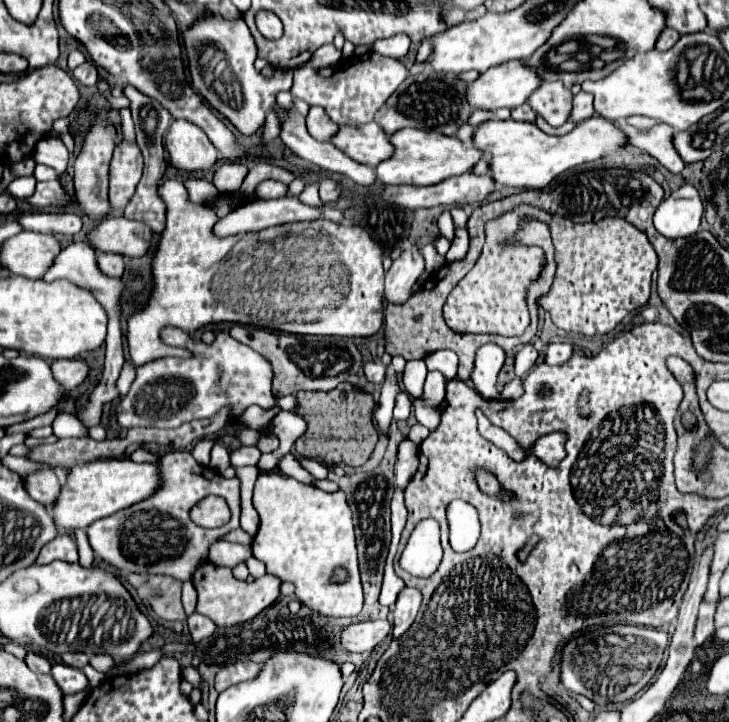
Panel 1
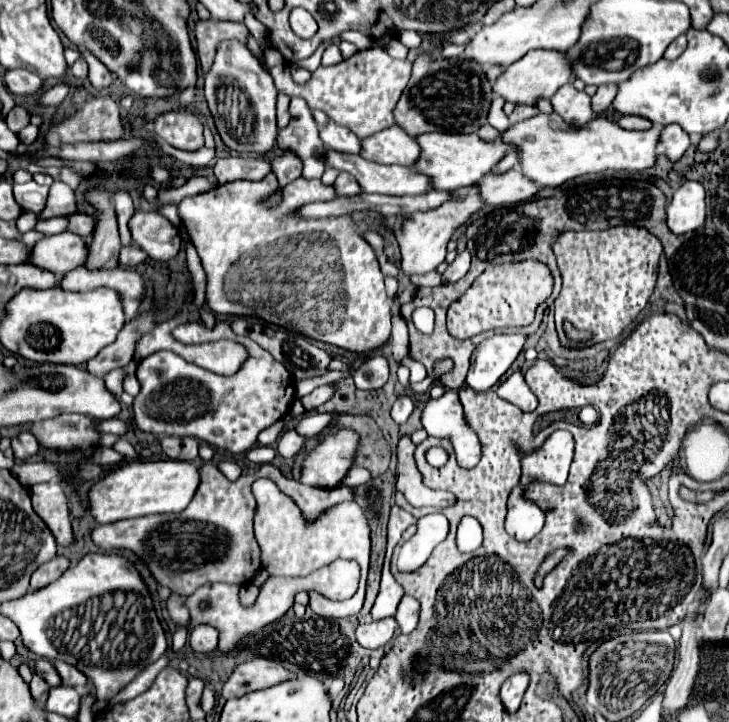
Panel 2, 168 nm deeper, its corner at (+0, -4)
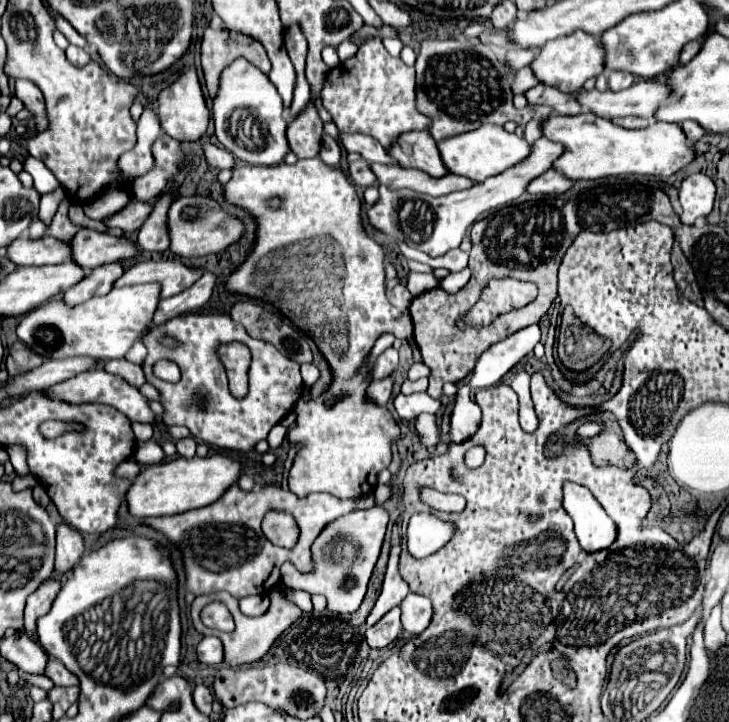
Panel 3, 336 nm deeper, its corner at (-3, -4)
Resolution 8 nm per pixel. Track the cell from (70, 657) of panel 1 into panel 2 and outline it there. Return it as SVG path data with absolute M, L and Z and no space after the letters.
M56 660L54 666L56 666L56 670L58 670L64 686L82 686L82 688L86 686L88 678L80 670L76 670L74 666L68 666L66 662L60 662L60 660Z

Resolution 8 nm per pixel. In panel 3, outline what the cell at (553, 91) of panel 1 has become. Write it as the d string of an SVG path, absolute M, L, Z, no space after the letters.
M639 80L631 88L623 92L599 92L599 90L577 90L573 96L581 104L585 112L593 112L605 120L613 120L619 116L639 116L639 118L653 118L657 106L667 98L669 90L657 82L643 82Z

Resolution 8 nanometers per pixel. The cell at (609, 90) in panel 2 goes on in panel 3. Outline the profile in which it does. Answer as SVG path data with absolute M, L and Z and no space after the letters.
M609 74L609 76L607 76L609 90L613 90L613 92L625 90L625 88L629 88L633 82L635 82L635 76L633 76L633 74Z

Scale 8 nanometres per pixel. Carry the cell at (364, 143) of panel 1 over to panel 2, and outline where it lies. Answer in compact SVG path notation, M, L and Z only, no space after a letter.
M390 126L366 140L362 140L362 158L380 164L400 164L414 166L420 156L420 146L416 138L400 130L400 126Z

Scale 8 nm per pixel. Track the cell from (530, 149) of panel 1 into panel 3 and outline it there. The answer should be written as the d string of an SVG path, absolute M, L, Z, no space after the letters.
M581 112L575 116L549 114L541 122L541 132L545 138L563 146L563 154L553 162L553 170L573 182L619 174L653 174L667 178L693 160L693 150L679 124L653 122L643 130L627 130L591 112Z

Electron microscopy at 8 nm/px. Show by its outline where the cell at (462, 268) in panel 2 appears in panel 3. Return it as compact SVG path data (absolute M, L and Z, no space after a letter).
M465 268L465 270L461 270L461 272L453 272L453 274L449 274L449 276L445 276L445 278L441 280L439 288L443 288L443 290L449 292L449 294L455 294L455 292L459 292L459 290L469 282L469 276L471 276L469 268Z

